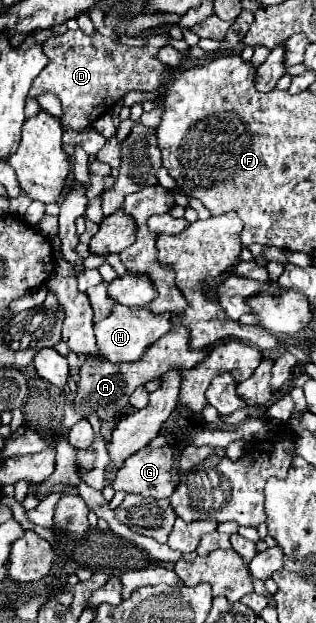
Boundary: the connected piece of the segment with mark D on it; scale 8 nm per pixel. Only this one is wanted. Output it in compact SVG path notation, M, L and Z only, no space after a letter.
M81 29L67 31L65 35L55 35L43 43L43 53L47 55L47 67L37 75L29 91L31 99L43 93L53 93L59 97L63 107L63 127L73 131L83 131L101 113L113 109L125 93L129 91L153 91L169 77L169 69L155 59L157 51L169 41L165 31L145 33L145 47L127 47L105 39L95 31L93 37L85 35Z

